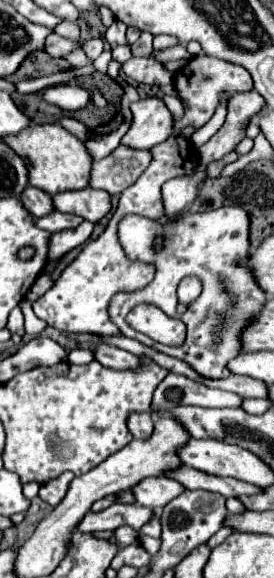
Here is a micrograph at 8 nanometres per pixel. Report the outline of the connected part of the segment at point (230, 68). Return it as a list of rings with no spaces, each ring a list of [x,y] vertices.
[[[198,55],[198,57],[190,59],[178,71],[178,95],[188,107],[186,107],[184,117],[180,121],[176,121],[176,135],[186,125],[194,125],[200,129],[204,123],[208,123],[208,119],[214,115],[214,109],[218,105],[220,91],[234,95],[236,91],[240,93],[240,91],[248,91],[248,89],[252,89],[252,77],[244,67],[216,59],[216,57],[208,57],[208,55]]]

